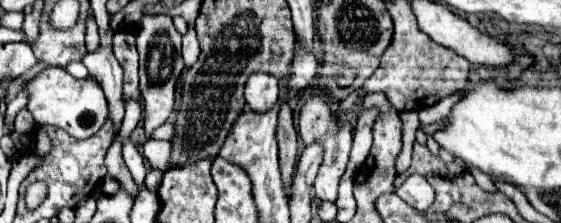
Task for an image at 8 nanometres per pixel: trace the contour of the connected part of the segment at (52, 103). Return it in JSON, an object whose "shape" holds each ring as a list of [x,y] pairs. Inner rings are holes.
{"shape":[[[45,68],[35,78],[27,80],[23,90],[29,96],[27,110],[33,114],[37,124],[53,124],[63,128],[73,138],[89,138],[103,126],[107,118],[107,100],[101,86],[89,78],[77,80],[65,68]]]}

